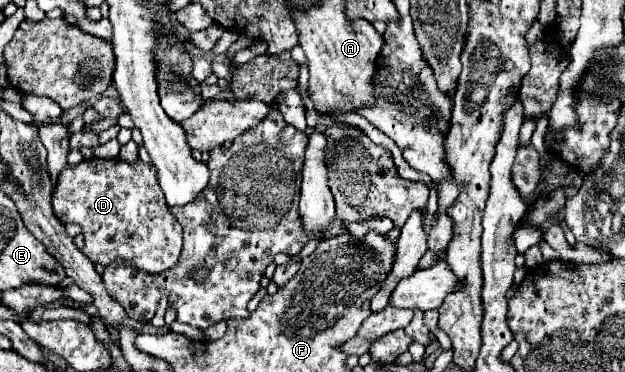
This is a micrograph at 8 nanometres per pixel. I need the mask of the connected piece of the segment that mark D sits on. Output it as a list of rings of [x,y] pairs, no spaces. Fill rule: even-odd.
[[[92,158],[82,160],[80,166],[68,164],[66,170],[58,174],[52,208],[60,222],[76,222],[82,226],[82,254],[94,264],[108,266],[112,260],[122,258],[140,270],[158,274],[178,262],[182,226],[168,210],[154,166],[148,166],[142,160],[128,164],[120,158]]]

